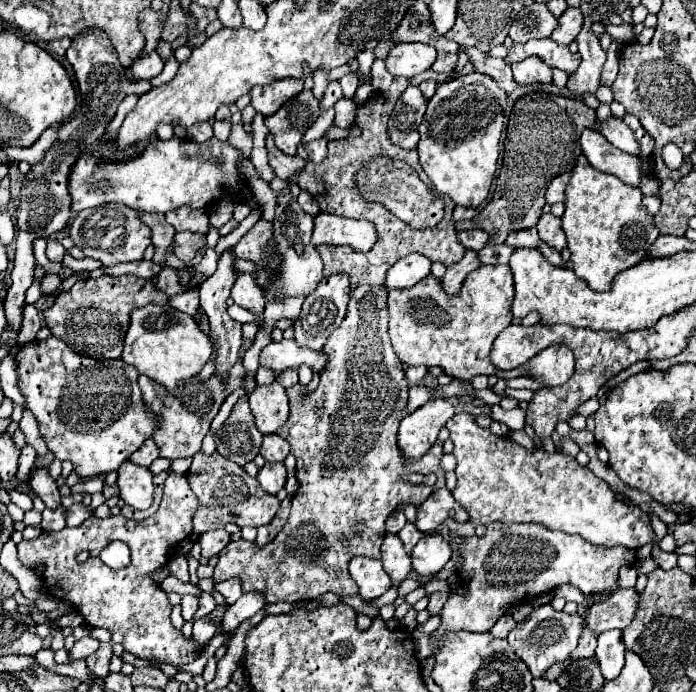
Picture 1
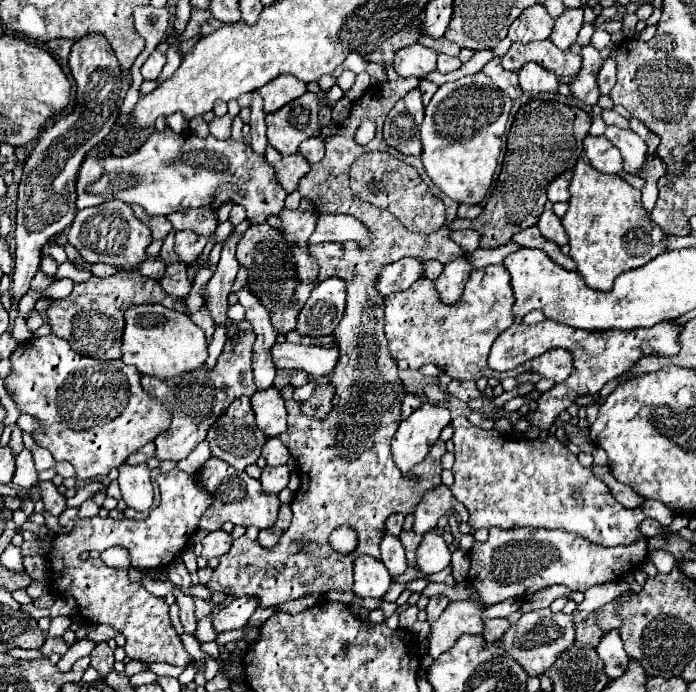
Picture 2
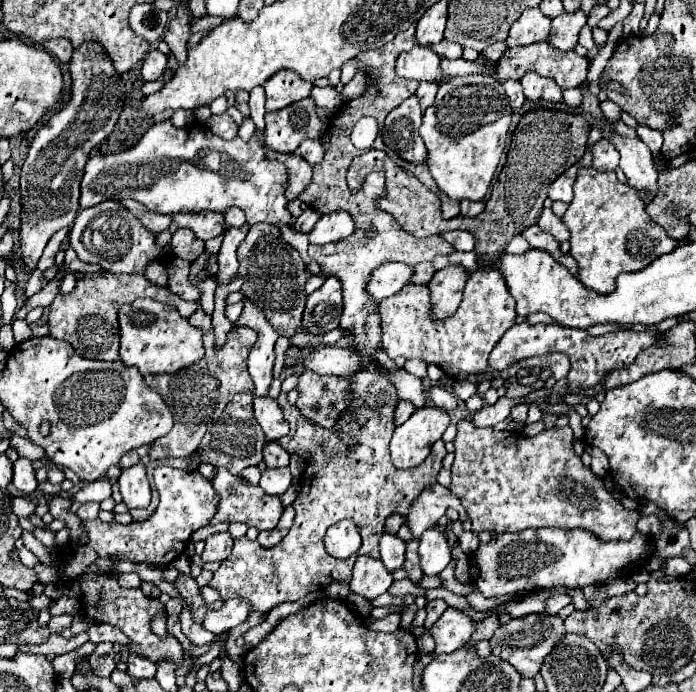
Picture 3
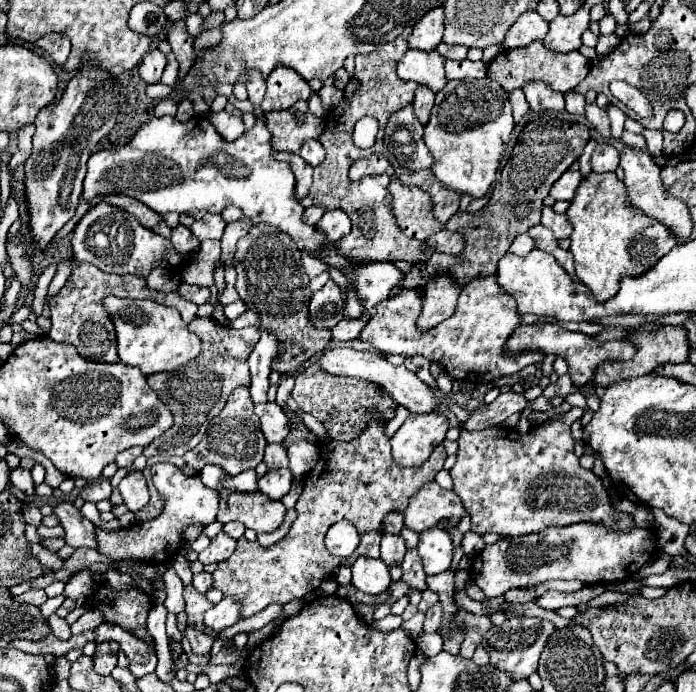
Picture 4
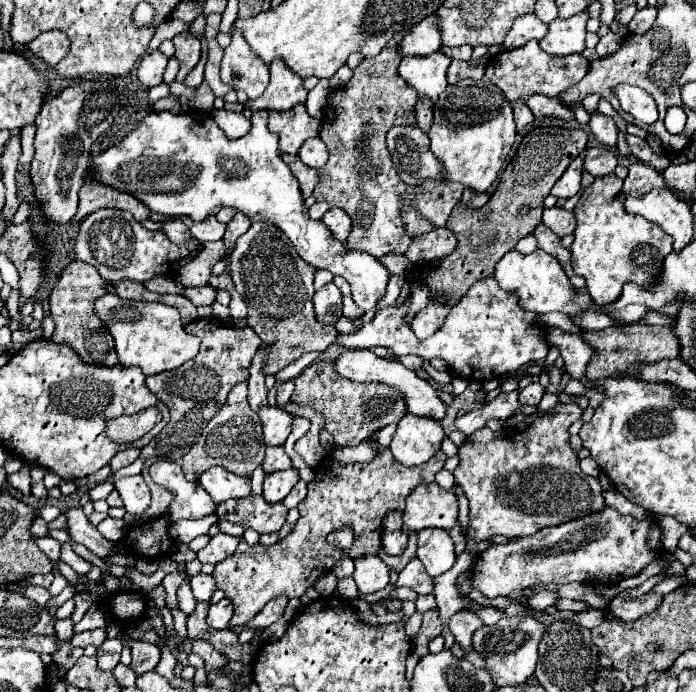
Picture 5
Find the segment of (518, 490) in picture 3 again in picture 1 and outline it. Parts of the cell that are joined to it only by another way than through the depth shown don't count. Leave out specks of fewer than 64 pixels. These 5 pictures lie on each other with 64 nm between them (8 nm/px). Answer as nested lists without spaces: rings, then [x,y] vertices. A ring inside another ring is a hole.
[[[468,412],[456,414],[448,420],[446,428],[450,430],[454,456],[458,460],[458,484],[452,496],[468,510],[474,524],[538,522],[550,530],[578,534],[600,546],[626,546],[636,550],[644,544],[656,544],[648,514],[638,506],[616,500],[616,494],[606,482],[574,458],[548,454],[542,448],[528,452],[510,438],[498,438],[490,434],[490,430],[480,428],[474,414]]]

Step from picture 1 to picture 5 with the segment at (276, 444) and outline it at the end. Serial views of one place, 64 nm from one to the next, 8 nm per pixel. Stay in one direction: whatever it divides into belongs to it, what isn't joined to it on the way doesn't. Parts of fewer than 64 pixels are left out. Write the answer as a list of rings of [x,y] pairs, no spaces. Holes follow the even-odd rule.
[[[268,446],[266,448],[266,458],[262,468],[266,472],[276,472],[276,470],[286,470],[292,466],[292,460],[288,458],[288,454],[284,452],[282,446]]]

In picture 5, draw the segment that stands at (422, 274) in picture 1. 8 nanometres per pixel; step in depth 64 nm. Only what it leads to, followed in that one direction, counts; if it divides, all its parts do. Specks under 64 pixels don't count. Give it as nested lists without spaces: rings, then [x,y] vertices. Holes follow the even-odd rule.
[[[150,112],[142,124],[130,132],[118,146],[108,148],[102,154],[92,156],[90,178],[96,184],[104,184],[122,192],[132,194],[140,202],[144,202],[152,212],[170,214],[170,216],[190,216],[192,220],[204,220],[206,216],[216,214],[224,206],[234,206],[244,212],[252,222],[270,222],[278,226],[294,244],[298,254],[314,268],[330,270],[332,274],[340,274],[352,286],[354,302],[364,310],[374,310],[374,306],[384,298],[386,286],[390,280],[390,270],[376,258],[364,252],[350,252],[346,246],[328,234],[326,226],[320,220],[308,218],[308,208],[298,190],[298,180],[292,176],[288,164],[280,158],[278,138],[268,130],[268,112],[252,112],[252,128],[246,136],[228,140],[224,132],[218,128],[210,114],[200,112],[198,118],[194,114],[170,114],[170,112]]]

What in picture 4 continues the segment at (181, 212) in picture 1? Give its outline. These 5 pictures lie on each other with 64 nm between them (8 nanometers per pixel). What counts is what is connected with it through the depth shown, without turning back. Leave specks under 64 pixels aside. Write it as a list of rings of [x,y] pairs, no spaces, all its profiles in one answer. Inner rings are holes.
[[[206,214],[200,220],[194,220],[192,216],[180,216],[180,224],[190,228],[198,240],[208,240],[208,238],[220,240],[226,228],[226,222],[222,220],[220,214]]]

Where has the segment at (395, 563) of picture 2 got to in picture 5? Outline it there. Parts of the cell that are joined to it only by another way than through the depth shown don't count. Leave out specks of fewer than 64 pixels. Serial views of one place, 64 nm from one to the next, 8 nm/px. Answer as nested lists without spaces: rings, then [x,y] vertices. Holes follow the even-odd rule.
[[[398,530],[398,532],[384,532],[382,534],[382,546],[384,546],[384,552],[390,554],[390,556],[400,556],[406,548],[406,540],[408,540],[408,534],[404,530]]]

